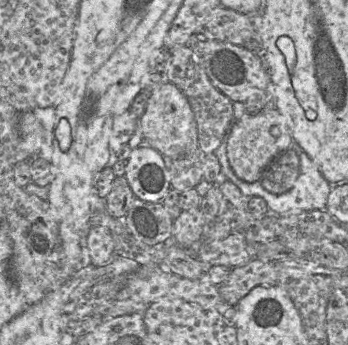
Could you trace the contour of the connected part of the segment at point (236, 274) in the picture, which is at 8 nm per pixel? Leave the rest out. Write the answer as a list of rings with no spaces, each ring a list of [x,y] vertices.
[[[253,258],[247,264],[233,268],[227,279],[218,285],[218,291],[224,304],[236,307],[240,300],[243,299],[253,288],[257,286],[274,285],[278,285],[276,264],[263,262]]]

